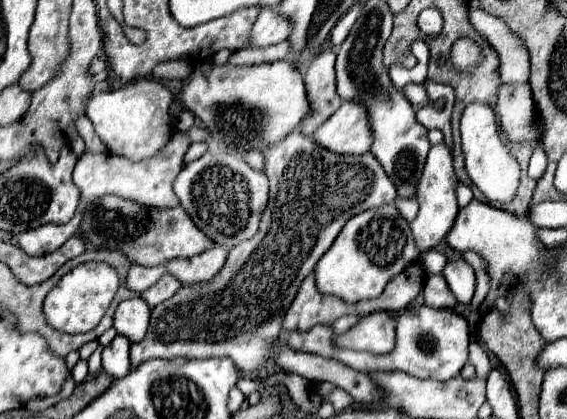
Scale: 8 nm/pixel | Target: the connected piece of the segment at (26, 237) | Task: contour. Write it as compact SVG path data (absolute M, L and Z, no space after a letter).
M82 211L74 215L74 219L66 225L42 225L30 231L24 231L18 235L18 245L28 253L28 255L46 255L62 247L76 231L82 221Z

